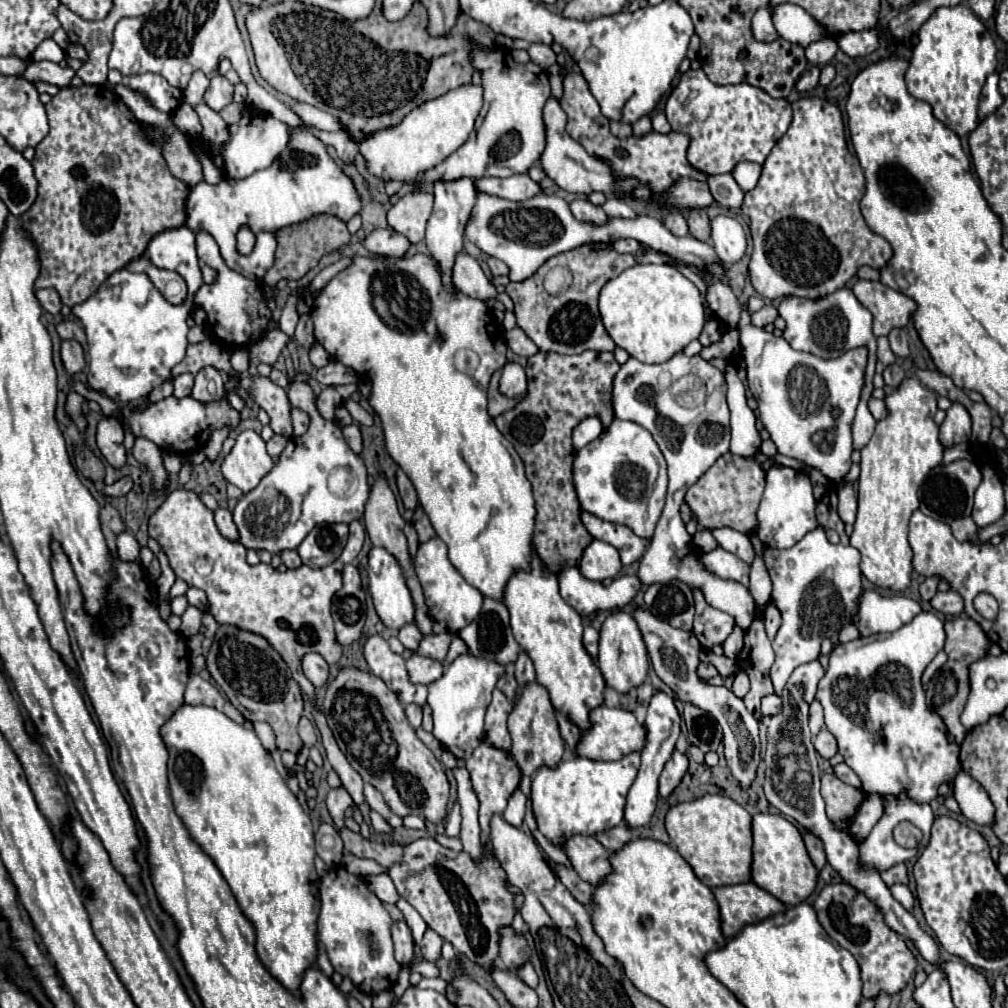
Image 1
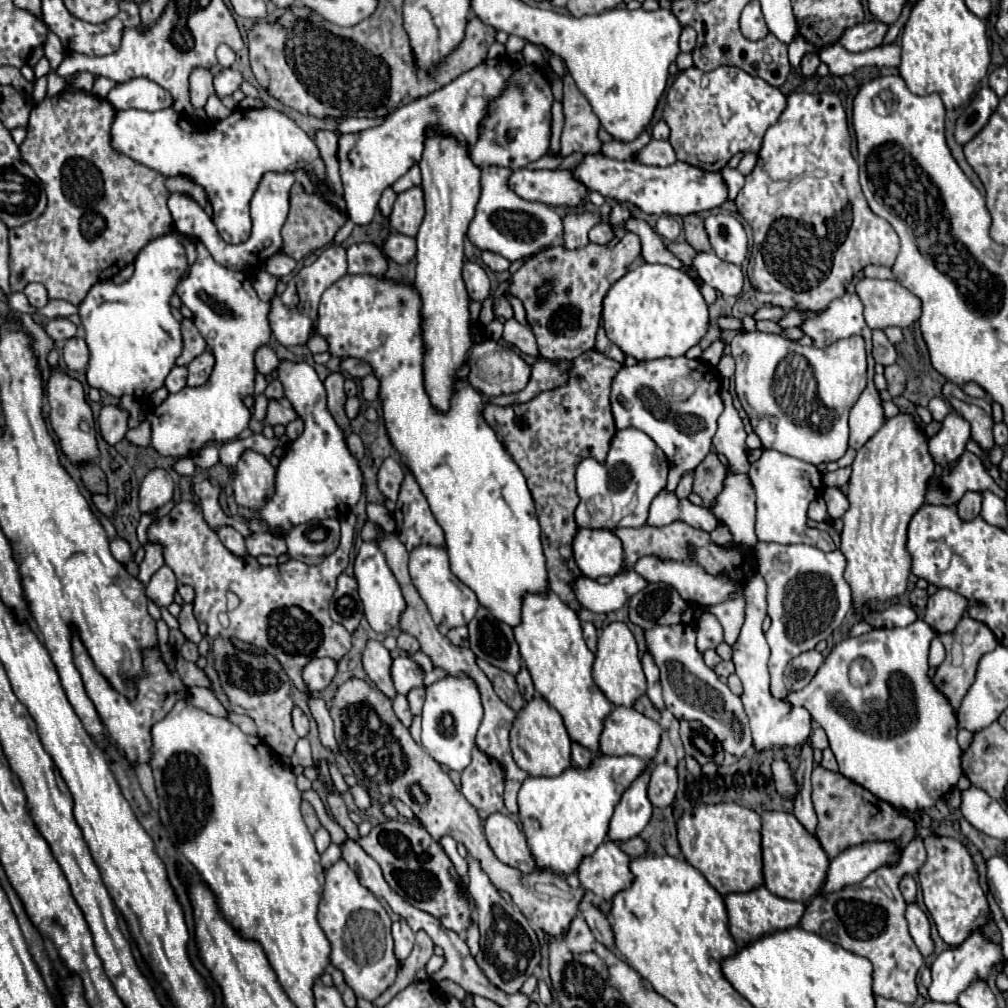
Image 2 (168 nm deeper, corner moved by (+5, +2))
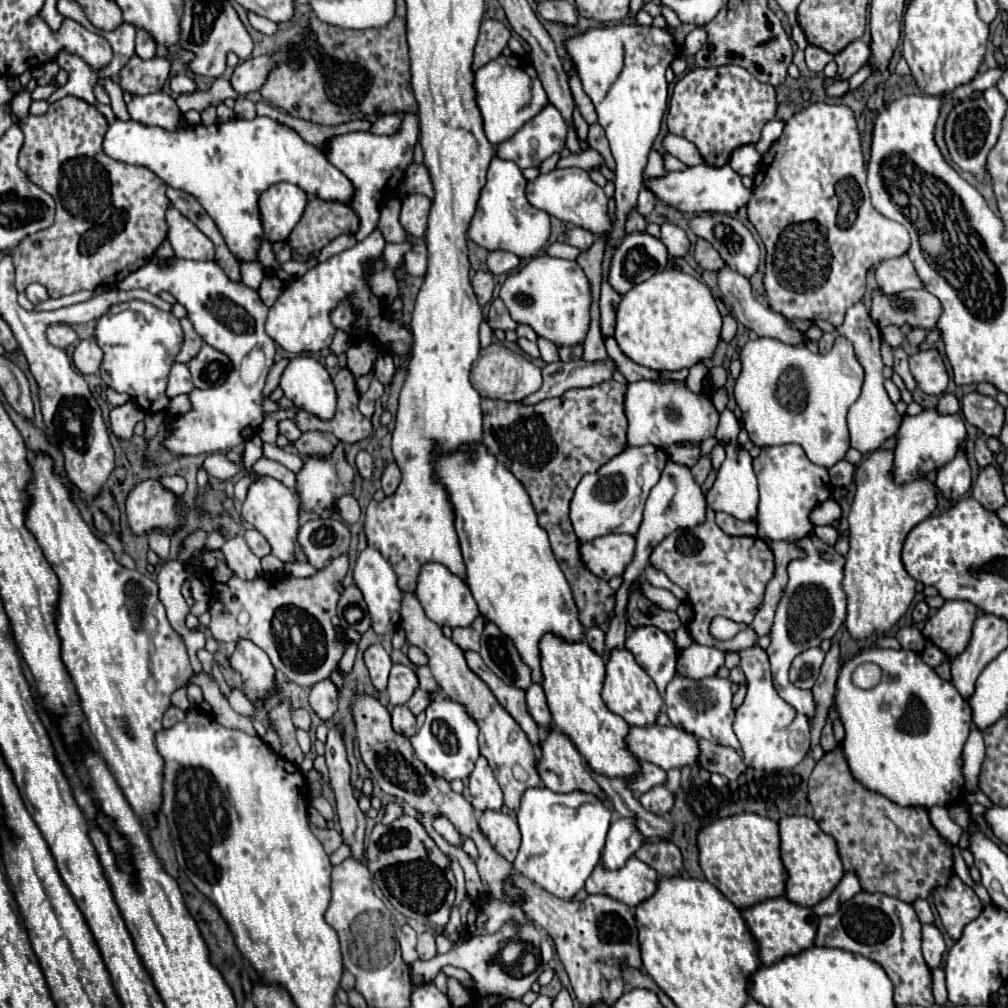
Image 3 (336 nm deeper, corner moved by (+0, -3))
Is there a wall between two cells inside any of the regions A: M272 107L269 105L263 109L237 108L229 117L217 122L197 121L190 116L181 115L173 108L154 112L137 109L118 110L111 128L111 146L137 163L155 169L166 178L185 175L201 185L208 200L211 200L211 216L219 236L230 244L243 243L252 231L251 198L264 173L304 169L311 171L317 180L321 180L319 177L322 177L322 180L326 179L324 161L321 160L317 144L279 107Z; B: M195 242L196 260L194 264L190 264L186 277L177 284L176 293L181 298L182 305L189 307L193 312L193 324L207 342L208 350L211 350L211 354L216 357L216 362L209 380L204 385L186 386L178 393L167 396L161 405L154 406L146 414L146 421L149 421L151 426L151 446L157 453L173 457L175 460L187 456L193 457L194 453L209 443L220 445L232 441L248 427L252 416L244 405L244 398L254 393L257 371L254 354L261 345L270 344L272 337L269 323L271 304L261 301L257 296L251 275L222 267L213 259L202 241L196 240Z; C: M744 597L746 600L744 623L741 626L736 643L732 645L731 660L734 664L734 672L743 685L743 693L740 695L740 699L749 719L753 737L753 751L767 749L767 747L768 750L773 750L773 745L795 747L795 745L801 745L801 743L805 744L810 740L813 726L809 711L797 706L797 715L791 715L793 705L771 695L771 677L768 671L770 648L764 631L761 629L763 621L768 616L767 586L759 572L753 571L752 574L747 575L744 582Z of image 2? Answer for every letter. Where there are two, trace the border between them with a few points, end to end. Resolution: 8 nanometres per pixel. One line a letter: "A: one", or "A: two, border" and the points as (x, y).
A: one
B: one
C: one

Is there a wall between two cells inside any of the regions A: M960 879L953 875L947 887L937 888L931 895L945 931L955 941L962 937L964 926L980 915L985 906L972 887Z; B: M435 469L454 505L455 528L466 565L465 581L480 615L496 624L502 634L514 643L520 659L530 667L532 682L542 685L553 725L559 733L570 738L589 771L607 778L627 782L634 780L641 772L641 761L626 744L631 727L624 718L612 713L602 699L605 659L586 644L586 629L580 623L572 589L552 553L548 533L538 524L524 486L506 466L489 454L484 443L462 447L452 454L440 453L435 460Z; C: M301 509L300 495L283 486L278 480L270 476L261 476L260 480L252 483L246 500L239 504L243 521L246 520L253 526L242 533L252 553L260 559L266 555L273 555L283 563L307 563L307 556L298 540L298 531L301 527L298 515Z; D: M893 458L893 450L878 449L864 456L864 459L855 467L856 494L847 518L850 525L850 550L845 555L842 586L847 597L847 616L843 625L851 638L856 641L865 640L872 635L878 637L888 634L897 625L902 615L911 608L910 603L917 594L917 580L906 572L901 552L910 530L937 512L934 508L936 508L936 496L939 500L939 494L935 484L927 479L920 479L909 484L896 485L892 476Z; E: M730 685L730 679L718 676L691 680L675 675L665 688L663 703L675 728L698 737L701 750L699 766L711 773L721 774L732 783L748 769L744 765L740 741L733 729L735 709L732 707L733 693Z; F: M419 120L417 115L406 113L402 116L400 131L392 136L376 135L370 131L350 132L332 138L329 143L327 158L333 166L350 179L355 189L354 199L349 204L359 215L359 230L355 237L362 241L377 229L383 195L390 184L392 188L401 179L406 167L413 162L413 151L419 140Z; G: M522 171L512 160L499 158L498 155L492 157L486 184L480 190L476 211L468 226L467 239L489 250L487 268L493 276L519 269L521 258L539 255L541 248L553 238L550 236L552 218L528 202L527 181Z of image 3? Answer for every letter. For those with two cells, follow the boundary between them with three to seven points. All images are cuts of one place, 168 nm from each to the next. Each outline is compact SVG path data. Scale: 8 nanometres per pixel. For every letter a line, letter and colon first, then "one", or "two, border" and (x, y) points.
A: one
B: two, border (584, 641), (568, 642), (547, 633), (538, 643), (543, 675), (541, 684)
C: two, border (253, 526), (267, 541), (271, 554)
D: one
E: two, border (699, 739), (702, 738), (707, 741), (728, 745), (740, 753)
F: one
G: two, border (489, 251), (505, 249), (512, 251), (520, 258)

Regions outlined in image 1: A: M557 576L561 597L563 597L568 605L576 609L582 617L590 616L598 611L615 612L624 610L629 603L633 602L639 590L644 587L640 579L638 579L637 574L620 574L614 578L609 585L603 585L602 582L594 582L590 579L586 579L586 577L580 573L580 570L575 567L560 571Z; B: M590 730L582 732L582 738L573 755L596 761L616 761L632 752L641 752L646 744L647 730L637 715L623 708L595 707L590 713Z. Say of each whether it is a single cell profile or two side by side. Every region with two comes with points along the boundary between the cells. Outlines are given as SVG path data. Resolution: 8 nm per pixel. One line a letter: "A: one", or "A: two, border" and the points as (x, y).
A: one
B: one

